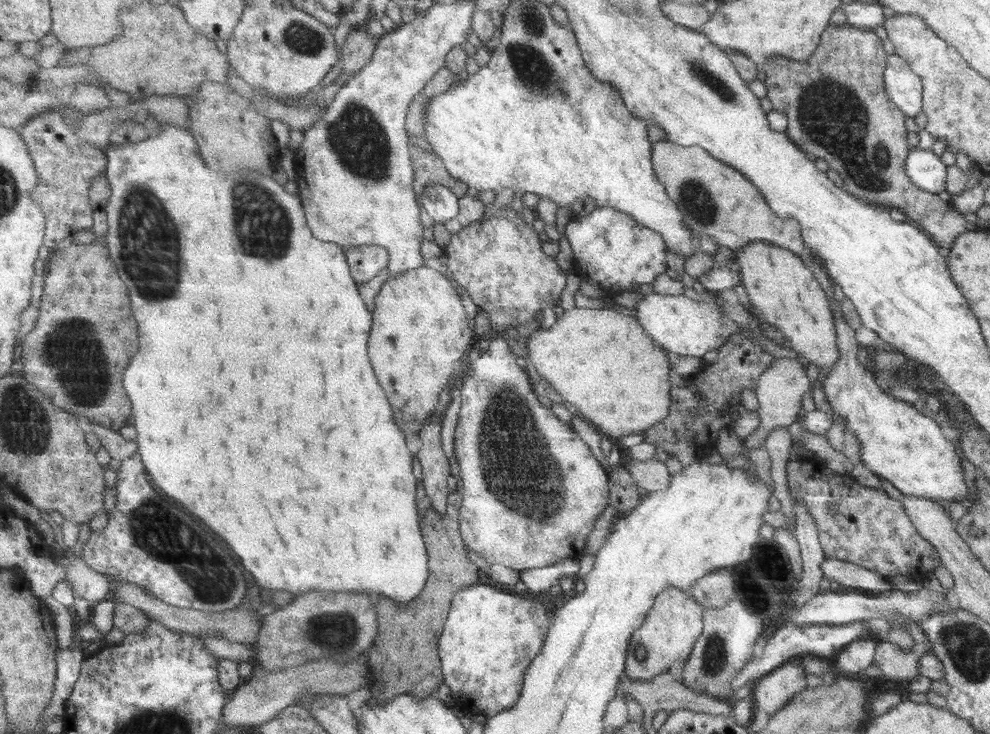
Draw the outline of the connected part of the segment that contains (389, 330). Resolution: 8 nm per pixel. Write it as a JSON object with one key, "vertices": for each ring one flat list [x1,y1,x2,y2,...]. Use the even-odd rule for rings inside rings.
{"vertices":[[427,266,405,271,393,279,389,278,377,296,375,306,374,327,368,346,374,371,386,389,398,425,407,434,421,434,425,423,435,414,437,404,443,403,441,398,451,389,458,364,475,345,477,336,473,328,469,328,467,312,454,282,447,275]]}

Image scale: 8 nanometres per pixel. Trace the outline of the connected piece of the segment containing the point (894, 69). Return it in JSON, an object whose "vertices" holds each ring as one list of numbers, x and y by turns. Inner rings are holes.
{"vertices":[[895,53,887,55,882,80,889,101,906,117,914,117,921,112,922,86,919,76,909,69,900,56]]}

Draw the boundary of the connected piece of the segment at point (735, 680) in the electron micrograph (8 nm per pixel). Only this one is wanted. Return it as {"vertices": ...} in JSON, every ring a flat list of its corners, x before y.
{"vertices":[[859,622,845,625,819,624,801,627,783,624,783,626,777,628,771,636,766,637,766,643,765,646,762,647,763,651,761,655,757,654,751,657,751,659,747,659,747,663,743,663,743,667,739,667,739,671,735,671,735,675,731,677,731,689,738,689,750,680,756,680,762,676,766,676,770,670,790,660,791,656,809,653,821,659,825,659,828,656,837,654,845,645,859,640,861,637,873,637,873,639,880,641,876,634,872,634]]}

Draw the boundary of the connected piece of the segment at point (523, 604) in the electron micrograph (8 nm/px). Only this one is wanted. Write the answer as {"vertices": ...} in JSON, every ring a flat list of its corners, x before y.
{"vertices":[[494,583,475,584,458,592,452,610,439,639,439,656,443,660,445,683,450,687,454,702,463,710,486,714,489,717,503,713,519,703,527,669,543,650,552,620,538,601,526,600,516,593,505,593]]}

